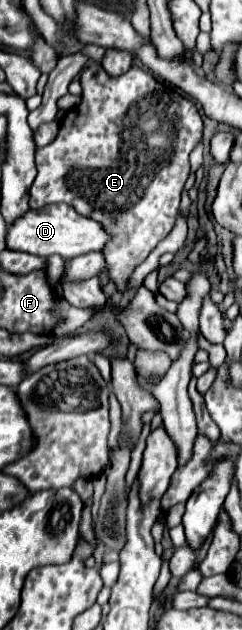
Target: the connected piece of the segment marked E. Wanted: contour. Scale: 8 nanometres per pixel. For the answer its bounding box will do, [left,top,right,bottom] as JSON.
[28,63,202,291]

